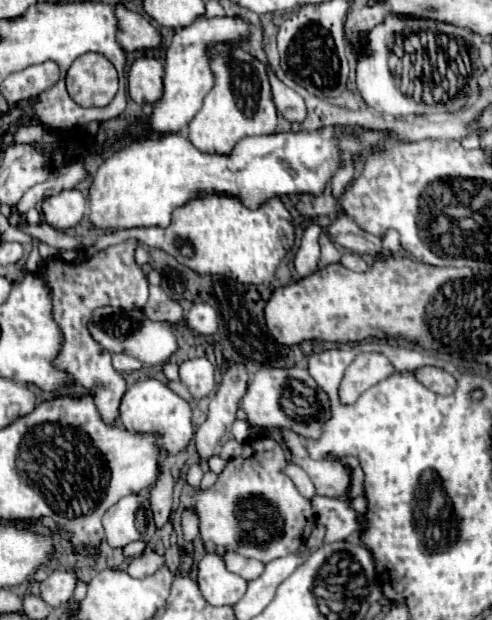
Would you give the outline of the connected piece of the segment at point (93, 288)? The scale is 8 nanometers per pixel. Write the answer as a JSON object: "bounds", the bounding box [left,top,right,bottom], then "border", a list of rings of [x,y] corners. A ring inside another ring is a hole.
{"bounds":[40,238,148,424],"border":[[[128,238],[116,246],[100,250],[98,254],[94,254],[92,258],[88,258],[82,264],[70,264],[64,260],[50,260],[50,262],[44,262],[44,266],[40,270],[44,282],[50,286],[52,294],[54,294],[54,318],[64,334],[64,344],[62,344],[62,350],[56,358],[56,364],[60,368],[64,368],[66,372],[70,372],[74,376],[74,380],[80,382],[86,390],[90,390],[90,396],[96,400],[96,408],[106,424],[118,424],[118,406],[120,406],[120,400],[122,400],[128,386],[126,386],[124,376],[114,370],[110,354],[104,348],[100,348],[100,344],[96,344],[96,340],[90,336],[86,324],[88,324],[88,318],[92,316],[92,312],[100,306],[118,306],[124,310],[144,308],[144,304],[148,300],[148,280],[146,280],[146,274],[142,272],[142,268],[134,262],[134,248],[136,246],[138,246],[138,240]]]}

